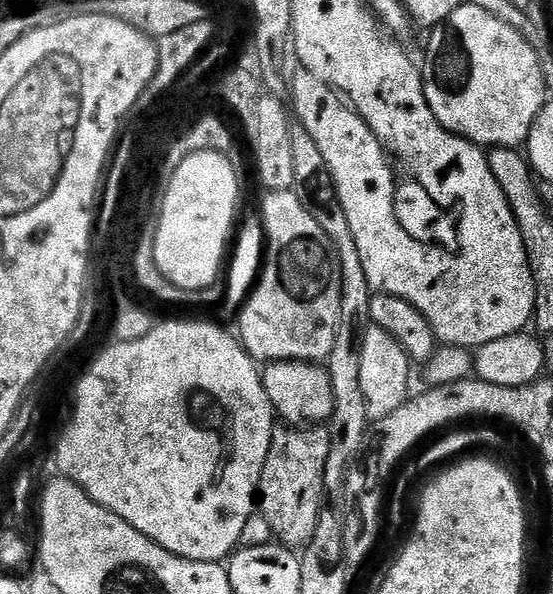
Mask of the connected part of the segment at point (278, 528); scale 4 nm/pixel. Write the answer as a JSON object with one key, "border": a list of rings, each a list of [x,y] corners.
{"border":[[[279,426],[269,446],[269,458],[265,458],[265,470],[261,474],[258,511],[269,522],[271,535],[284,546],[306,545],[317,530],[319,517],[325,511],[325,470],[329,462],[331,433],[323,426]]]}

